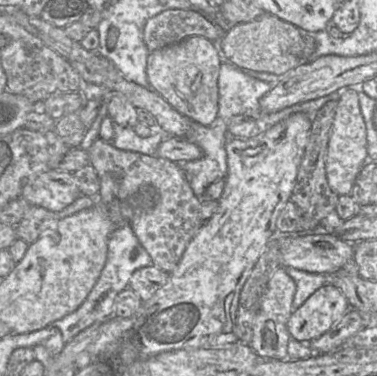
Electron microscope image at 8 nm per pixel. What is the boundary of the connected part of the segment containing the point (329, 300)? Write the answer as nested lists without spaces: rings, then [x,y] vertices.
[[[328,282],[292,312],[287,323],[290,338],[309,343],[330,330],[349,309],[341,290]]]

